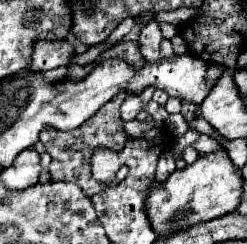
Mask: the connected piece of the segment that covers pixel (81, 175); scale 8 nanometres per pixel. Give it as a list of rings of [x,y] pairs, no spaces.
[[[121,91],[119,95],[115,95],[111,101],[107,101],[91,119],[87,119],[83,125],[79,125],[77,129],[71,129],[71,131],[55,131],[53,127],[45,127],[39,135],[39,141],[45,145],[45,151],[51,155],[51,165],[49,165],[49,175],[51,175],[51,181],[67,181],[67,183],[77,183],[83,193],[87,197],[107,189],[107,187],[115,187],[117,183],[121,183],[127,175],[127,167],[123,167],[115,179],[111,181],[95,181],[91,177],[91,167],[89,167],[89,157],[93,153],[93,149],[97,147],[107,147],[107,149],[113,149],[113,151],[121,151],[129,139],[129,135],[125,133],[123,125],[125,121],[121,119],[119,115],[119,107],[125,99],[125,93]]]

